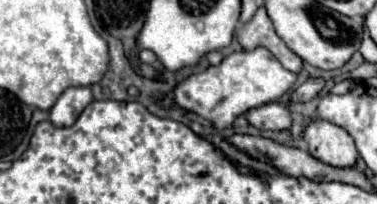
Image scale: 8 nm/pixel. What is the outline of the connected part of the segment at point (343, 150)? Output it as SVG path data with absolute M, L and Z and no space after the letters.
M319 118L311 120L305 126L303 140L307 144L307 152L329 166L347 168L357 162L359 154L353 138L337 124Z

